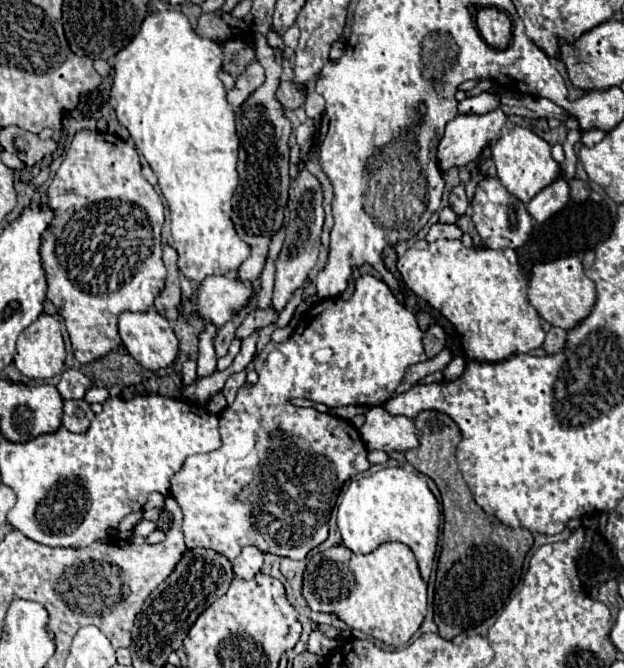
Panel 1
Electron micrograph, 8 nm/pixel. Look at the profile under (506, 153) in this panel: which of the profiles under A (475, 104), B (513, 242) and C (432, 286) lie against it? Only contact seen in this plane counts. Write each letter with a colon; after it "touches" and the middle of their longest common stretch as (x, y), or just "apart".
A: apart
B: touches (510, 192)
C: apart

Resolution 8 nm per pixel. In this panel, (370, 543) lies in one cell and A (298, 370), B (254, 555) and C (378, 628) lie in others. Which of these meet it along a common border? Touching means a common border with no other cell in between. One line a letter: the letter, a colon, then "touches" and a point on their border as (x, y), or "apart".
A: touches (346, 483)
B: apart
C: touches (385, 542)

